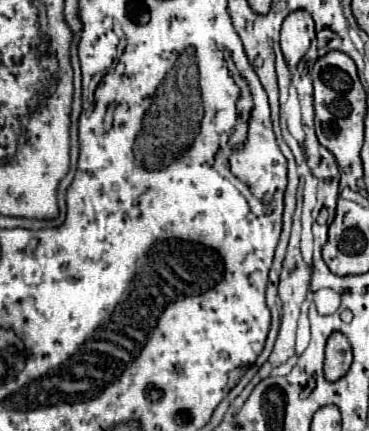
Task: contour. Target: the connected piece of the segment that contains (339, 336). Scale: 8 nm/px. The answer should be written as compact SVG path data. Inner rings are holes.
M334 331L326 343L326 357L324 357L324 375L328 381L340 379L352 365L352 349L344 333Z

